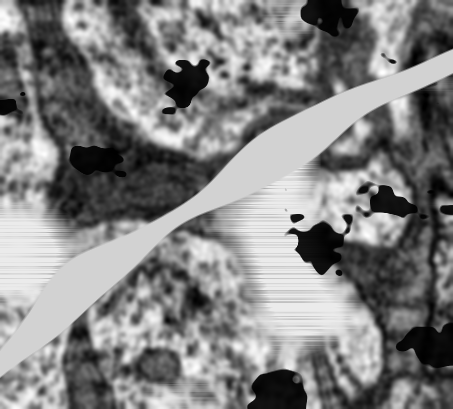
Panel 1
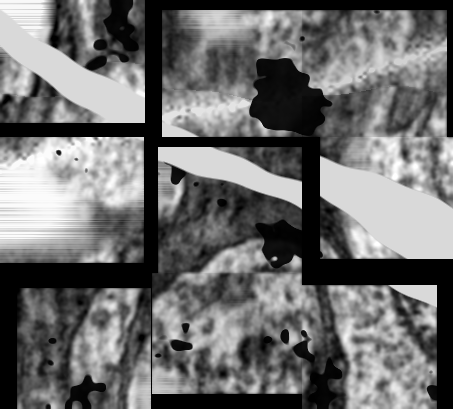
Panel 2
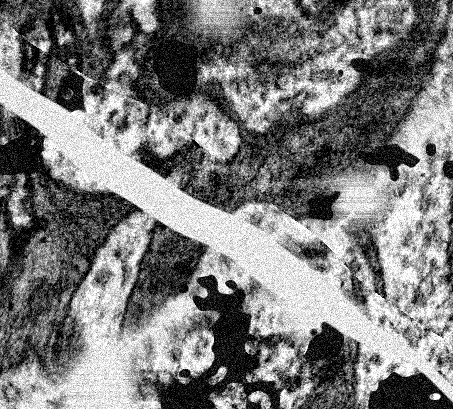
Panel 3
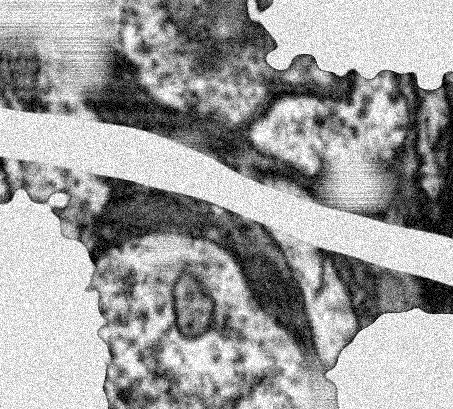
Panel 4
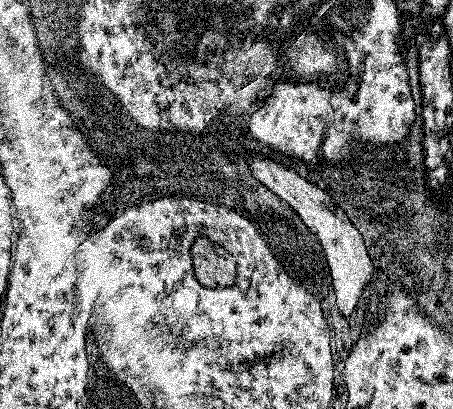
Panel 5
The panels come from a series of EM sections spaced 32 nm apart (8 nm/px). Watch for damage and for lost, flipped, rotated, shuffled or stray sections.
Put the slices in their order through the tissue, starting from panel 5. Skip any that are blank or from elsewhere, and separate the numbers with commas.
5, 4, 3, 2, 1

